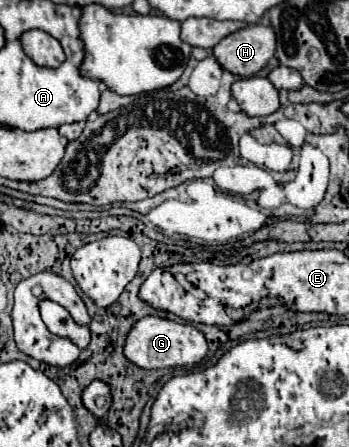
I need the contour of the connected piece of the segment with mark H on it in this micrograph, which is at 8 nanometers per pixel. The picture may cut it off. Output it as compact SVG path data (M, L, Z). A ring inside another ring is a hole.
M256 23L224 37L212 53L230 73L252 77L274 57L274 51L276 35L272 27Z

